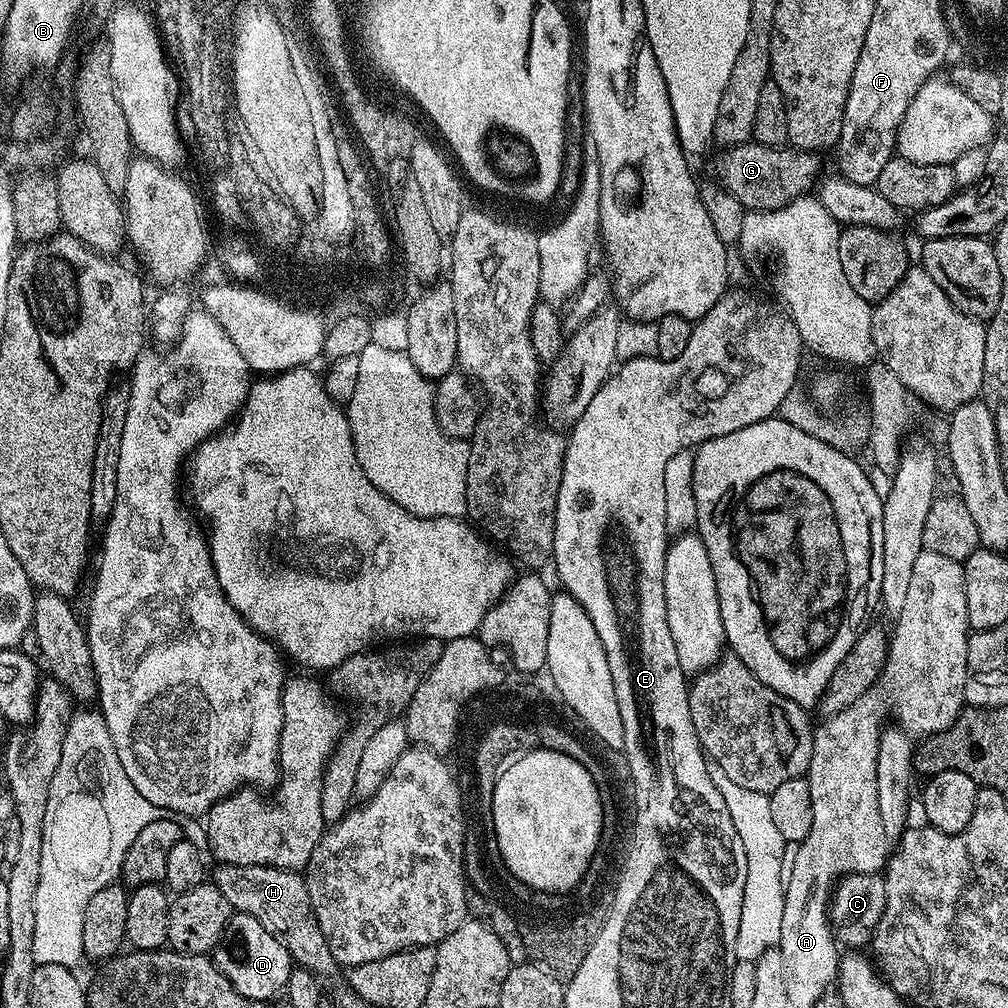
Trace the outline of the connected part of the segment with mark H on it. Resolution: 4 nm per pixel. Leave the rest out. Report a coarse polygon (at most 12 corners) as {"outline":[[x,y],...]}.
{"outline":[[216,864],[210,880],[303,967],[326,938],[299,871]]}

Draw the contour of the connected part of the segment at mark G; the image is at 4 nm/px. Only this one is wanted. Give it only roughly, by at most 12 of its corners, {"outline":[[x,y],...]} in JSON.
{"outline":[[755,142],[729,147],[716,176],[745,210],[807,196],[821,157]]}

